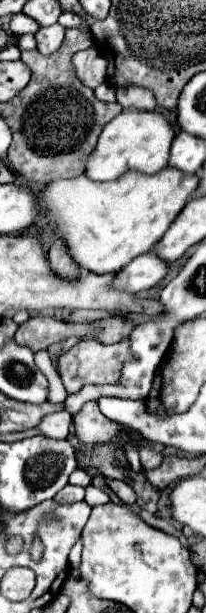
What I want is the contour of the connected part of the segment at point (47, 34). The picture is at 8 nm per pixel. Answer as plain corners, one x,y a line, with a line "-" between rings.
59,23
51,25
51,27
41,27
37,33
35,33
35,41
37,41
37,51
41,55
53,55
61,43
63,43
63,37
65,37
65,27
61,27

